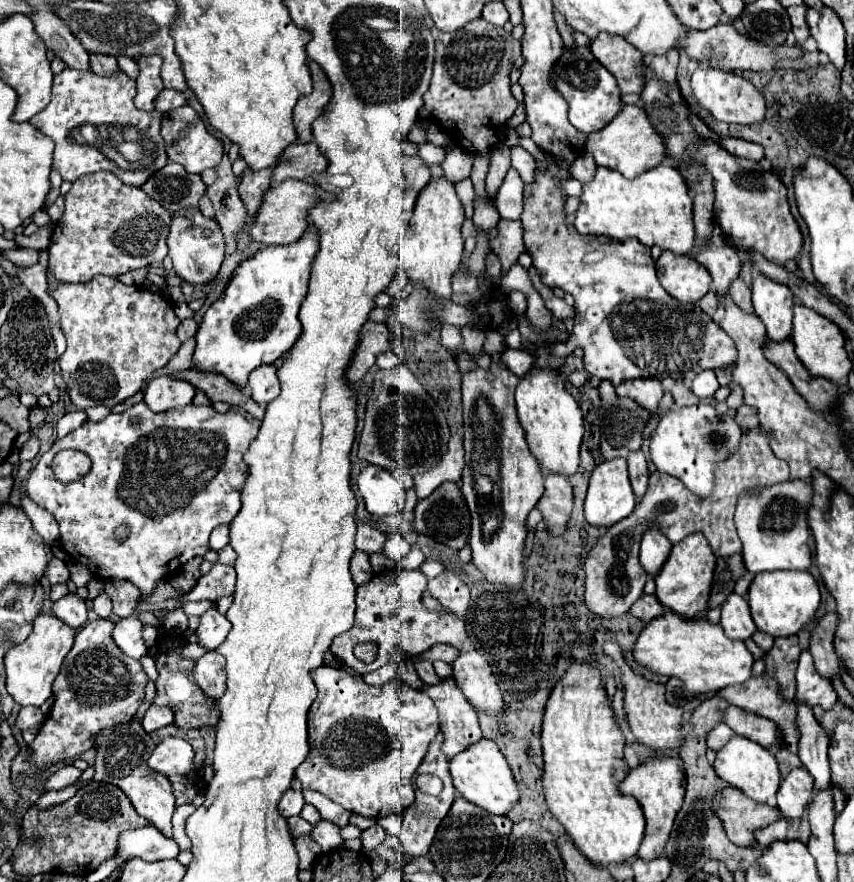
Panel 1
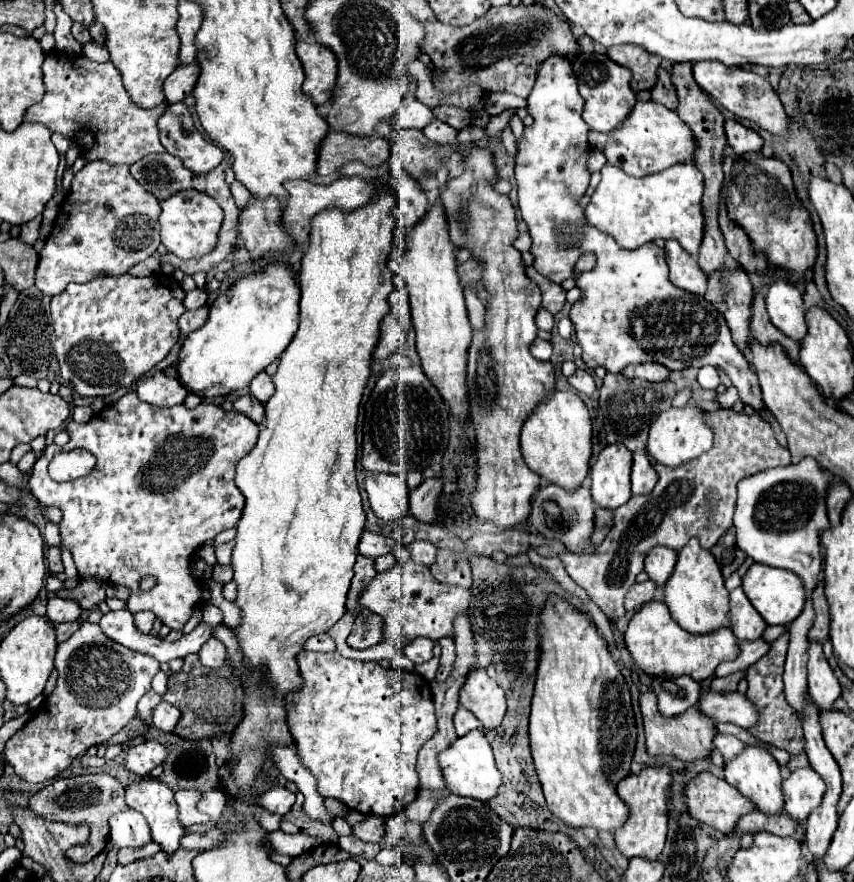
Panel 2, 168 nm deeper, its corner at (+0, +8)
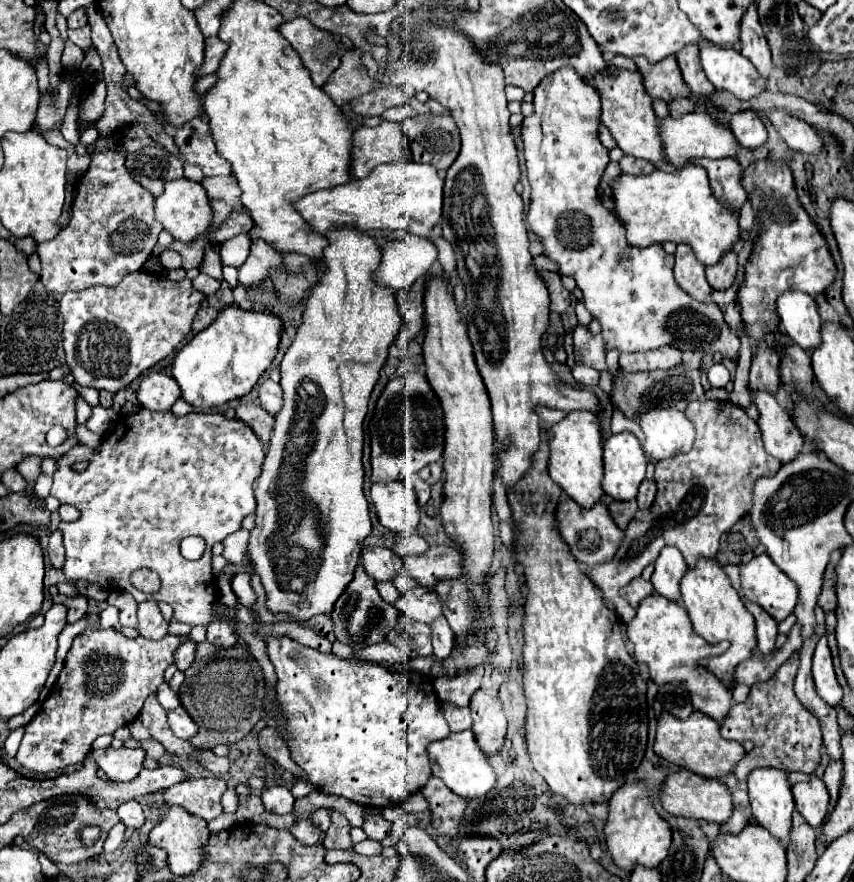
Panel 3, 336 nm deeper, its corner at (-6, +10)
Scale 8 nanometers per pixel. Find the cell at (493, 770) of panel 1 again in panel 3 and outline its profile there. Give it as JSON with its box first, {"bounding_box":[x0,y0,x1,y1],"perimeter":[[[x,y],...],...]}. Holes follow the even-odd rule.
{"bounding_box":[428,730,496,798],"perimeter":[[[464,730],[456,734],[450,732],[444,740],[436,740],[428,744],[428,758],[430,758],[432,774],[442,778],[444,784],[462,798],[480,798],[486,792],[490,792],[496,784],[496,774],[490,766],[490,760],[478,748],[472,730]]]}

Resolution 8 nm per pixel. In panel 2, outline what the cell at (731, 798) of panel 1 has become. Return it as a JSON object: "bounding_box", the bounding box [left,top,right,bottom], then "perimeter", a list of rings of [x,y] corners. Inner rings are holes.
{"bounding_box":[686,772,756,834],"perimeter":[[[702,772],[698,774],[686,788],[686,796],[688,796],[688,812],[698,818],[700,822],[712,826],[714,830],[722,832],[722,834],[730,834],[730,830],[734,830],[734,826],[738,824],[738,818],[750,814],[756,810],[756,806],[744,798],[734,786],[730,786],[724,778],[718,778],[710,772]]]}

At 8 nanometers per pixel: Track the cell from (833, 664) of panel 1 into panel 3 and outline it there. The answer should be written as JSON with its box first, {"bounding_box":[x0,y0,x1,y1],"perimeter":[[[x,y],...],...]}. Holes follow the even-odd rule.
{"bounding_box":[818,562,836,610],"perimeter":[[[830,562],[828,568],[826,568],[824,584],[822,584],[822,592],[820,592],[818,604],[824,610],[834,610],[836,608],[836,572],[834,572],[834,562]]]}

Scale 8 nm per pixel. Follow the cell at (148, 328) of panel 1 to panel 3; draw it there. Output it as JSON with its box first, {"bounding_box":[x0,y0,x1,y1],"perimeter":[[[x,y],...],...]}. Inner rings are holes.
{"bounding_box":[60,272,206,392],"perimeter":[[[132,272],[118,286],[90,286],[80,292],[66,292],[60,300],[60,312],[64,316],[64,350],[72,376],[80,386],[92,386],[96,390],[116,392],[126,388],[144,370],[166,358],[176,346],[190,334],[192,320],[206,296],[198,292],[188,278],[170,280],[164,274]]]}

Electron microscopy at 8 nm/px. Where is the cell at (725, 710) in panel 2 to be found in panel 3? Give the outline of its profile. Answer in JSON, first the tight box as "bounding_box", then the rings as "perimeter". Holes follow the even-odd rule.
{"bounding_box":[626,594,732,720],"perimeter":[[[652,594],[640,602],[634,620],[626,624],[626,634],[628,634],[628,640],[634,644],[634,658],[648,666],[650,678],[658,686],[664,686],[664,684],[684,686],[692,694],[692,704],[696,710],[708,714],[714,720],[726,718],[732,706],[732,692],[724,684],[720,684],[716,676],[700,668],[696,656],[708,658],[708,656],[724,654],[728,648],[728,642],[710,646],[702,636],[694,632],[686,610],[680,604],[670,602],[658,594]]]}

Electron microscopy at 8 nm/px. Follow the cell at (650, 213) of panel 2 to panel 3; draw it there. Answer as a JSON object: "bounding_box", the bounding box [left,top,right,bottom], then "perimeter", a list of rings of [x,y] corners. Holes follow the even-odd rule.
{"bounding_box":[614,164,740,264],"perimeter":[[[686,164],[682,170],[668,174],[654,170],[646,176],[622,174],[614,184],[616,212],[624,220],[626,238],[632,246],[646,248],[664,242],[688,244],[702,264],[716,264],[720,256],[734,250],[740,242],[740,226],[736,212],[720,204],[710,190],[708,174],[702,166]]]}

